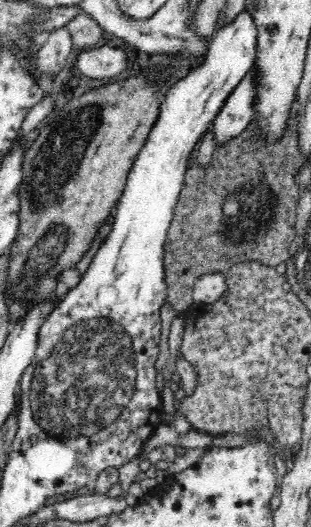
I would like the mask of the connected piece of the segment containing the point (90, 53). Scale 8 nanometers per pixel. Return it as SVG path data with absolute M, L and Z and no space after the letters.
M100 43L93 48L82 50L76 62L78 73L89 78L112 78L126 70L128 54L116 45Z

